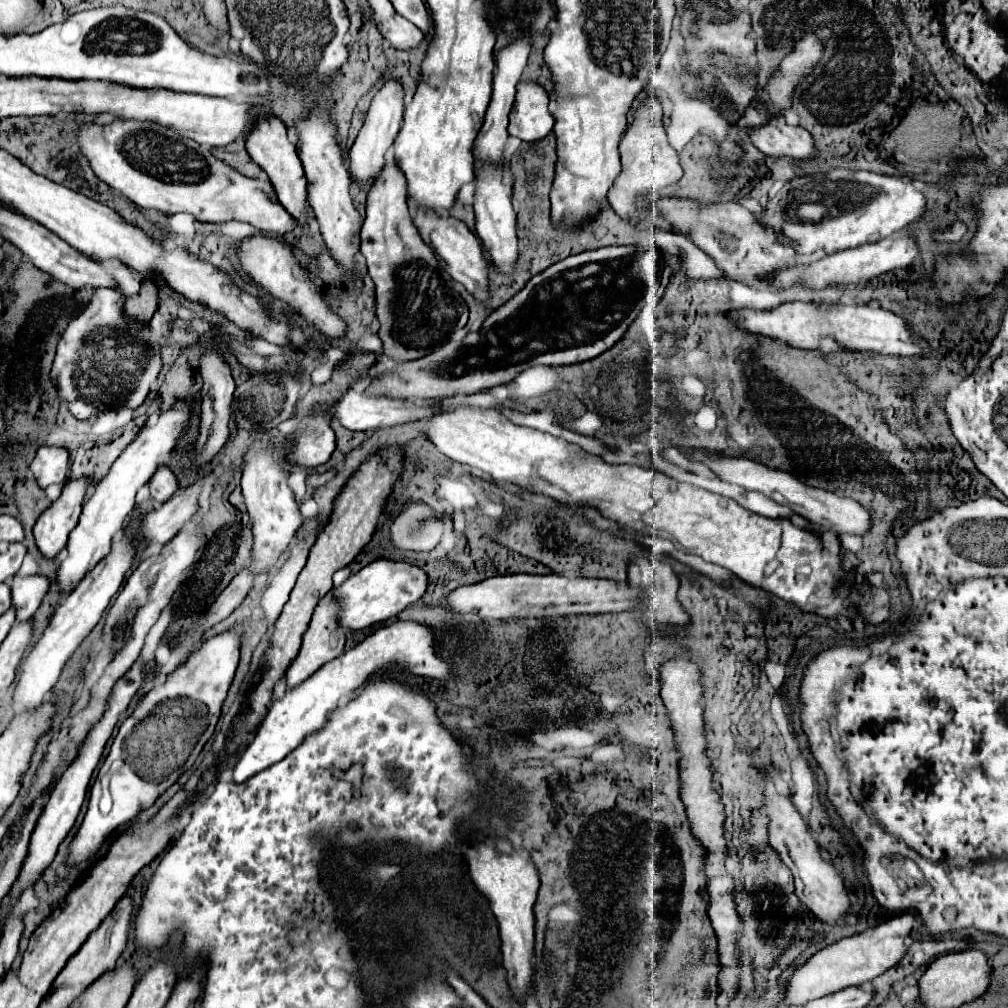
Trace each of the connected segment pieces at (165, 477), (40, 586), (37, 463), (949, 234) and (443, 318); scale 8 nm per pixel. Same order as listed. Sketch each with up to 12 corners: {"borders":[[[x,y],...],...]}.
{"borders":[[[160,466],[150,480],[150,494],[160,504],[180,488],[178,478]],[[42,574],[14,576],[16,620],[28,620],[50,590]],[[40,446],[30,470],[40,488],[64,484],[68,450]],[[956,222],[950,230],[938,234],[940,242],[958,242],[966,226]],[[396,160],[374,180],[362,254],[396,362],[466,326],[408,212]]]}

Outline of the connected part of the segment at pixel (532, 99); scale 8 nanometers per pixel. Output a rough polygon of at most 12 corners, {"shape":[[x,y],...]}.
{"shape":[[516,86],[508,134],[536,142],[554,126],[548,92]]}

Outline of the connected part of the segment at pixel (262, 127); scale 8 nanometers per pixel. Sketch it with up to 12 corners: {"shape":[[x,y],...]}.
{"shape":[[276,116],[256,118],[250,158],[268,174],[280,204],[306,218],[306,178]]}

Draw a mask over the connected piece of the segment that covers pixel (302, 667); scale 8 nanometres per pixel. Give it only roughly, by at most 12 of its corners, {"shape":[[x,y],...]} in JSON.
{"shape":[[336,602],[316,606],[302,648],[286,672],[288,686],[310,678],[344,652]]}

